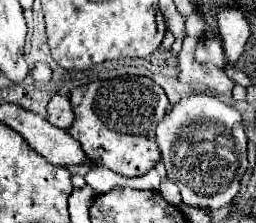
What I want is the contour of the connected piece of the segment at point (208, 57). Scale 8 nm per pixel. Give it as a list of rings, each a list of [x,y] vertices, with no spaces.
[[[219,38],[213,40],[201,40],[197,44],[197,62],[201,64],[215,64],[215,66],[225,66],[225,54],[223,54],[223,46]]]

